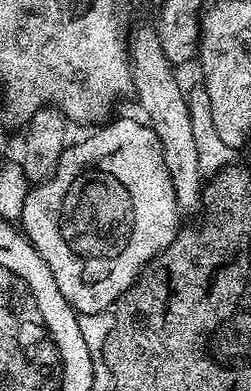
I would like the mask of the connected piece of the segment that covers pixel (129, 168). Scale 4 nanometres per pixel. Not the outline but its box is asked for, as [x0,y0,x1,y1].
[21,119,181,315]

